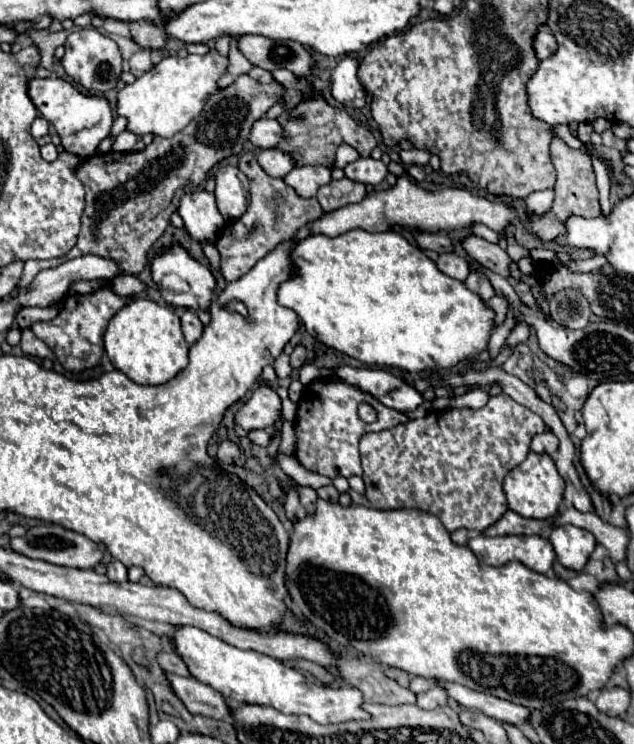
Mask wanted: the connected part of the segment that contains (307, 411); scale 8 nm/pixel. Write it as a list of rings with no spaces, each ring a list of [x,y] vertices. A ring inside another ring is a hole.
[[[320,378],[320,380],[316,380],[316,382],[312,382],[304,388],[304,394],[298,402],[296,458],[306,470],[324,474],[328,478],[334,478],[334,476],[348,478],[352,474],[360,476],[362,474],[360,452],[358,452],[360,438],[366,432],[378,432],[378,430],[384,430],[384,428],[392,428],[392,426],[402,424],[406,420],[408,418],[402,412],[386,408],[374,396],[360,392],[354,386],[348,386],[348,384],[330,380],[330,378]],[[362,402],[370,404],[376,410],[376,414],[378,414],[376,422],[366,424],[364,420],[360,420],[358,406]]]

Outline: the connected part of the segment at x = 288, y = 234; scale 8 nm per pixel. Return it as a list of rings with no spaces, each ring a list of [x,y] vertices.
[[[242,154],[240,156],[240,170],[250,178],[250,204],[242,218],[238,218],[230,230],[224,228],[220,232],[220,238],[216,240],[216,248],[220,252],[220,270],[226,282],[234,282],[240,276],[244,276],[248,270],[254,268],[254,264],[264,258],[268,252],[272,252],[278,244],[288,242],[296,236],[296,232],[318,220],[322,216],[322,208],[318,200],[304,200],[296,196],[296,192],[280,178],[268,176],[262,166],[258,164],[254,154]]]

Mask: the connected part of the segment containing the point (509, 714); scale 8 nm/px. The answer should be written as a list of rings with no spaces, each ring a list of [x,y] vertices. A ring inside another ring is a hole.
[[[434,680],[434,682],[436,682],[436,686],[444,688],[448,692],[448,696],[454,698],[456,702],[460,702],[464,708],[480,710],[482,714],[486,714],[498,722],[518,724],[518,722],[526,722],[526,718],[530,714],[528,708],[512,704],[502,698],[496,698],[492,694],[476,692],[476,690],[470,690],[468,686],[456,684],[456,682],[444,682],[444,680]]]

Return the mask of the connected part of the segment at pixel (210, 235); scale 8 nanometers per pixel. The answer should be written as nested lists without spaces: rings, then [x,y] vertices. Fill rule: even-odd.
[[[196,190],[184,194],[178,212],[184,220],[184,228],[198,242],[202,240],[214,242],[224,226],[224,218],[216,208],[214,192],[208,190]]]

